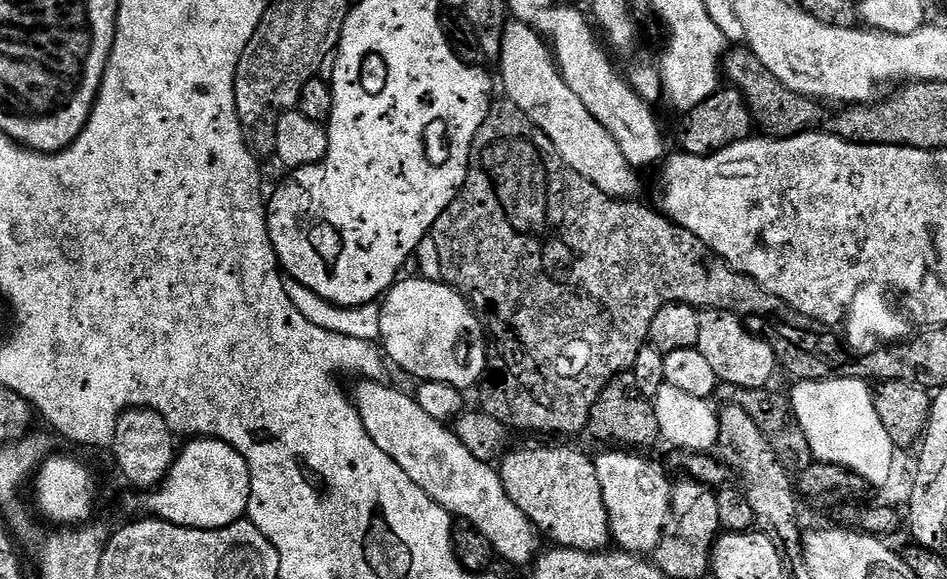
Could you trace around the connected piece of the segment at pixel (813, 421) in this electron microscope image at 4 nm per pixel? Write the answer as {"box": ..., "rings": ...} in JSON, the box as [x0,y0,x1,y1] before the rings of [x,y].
{"box":[790,378,897,489],"rings":[[[851,378],[802,380],[795,387],[790,392],[792,413],[810,442],[813,457],[821,464],[840,464],[856,472],[873,489],[883,486],[897,447],[882,426],[873,389]]]}

